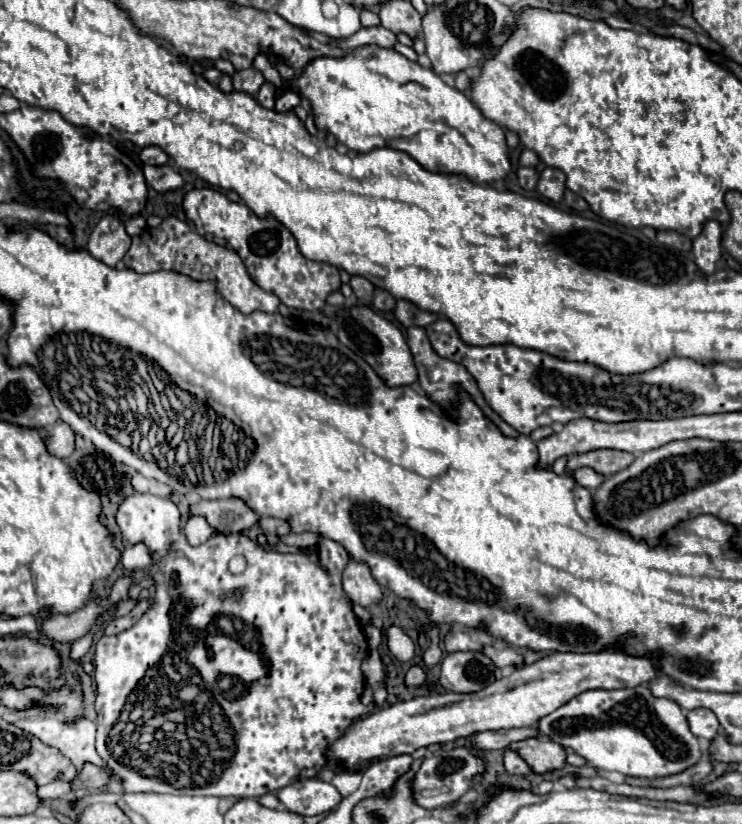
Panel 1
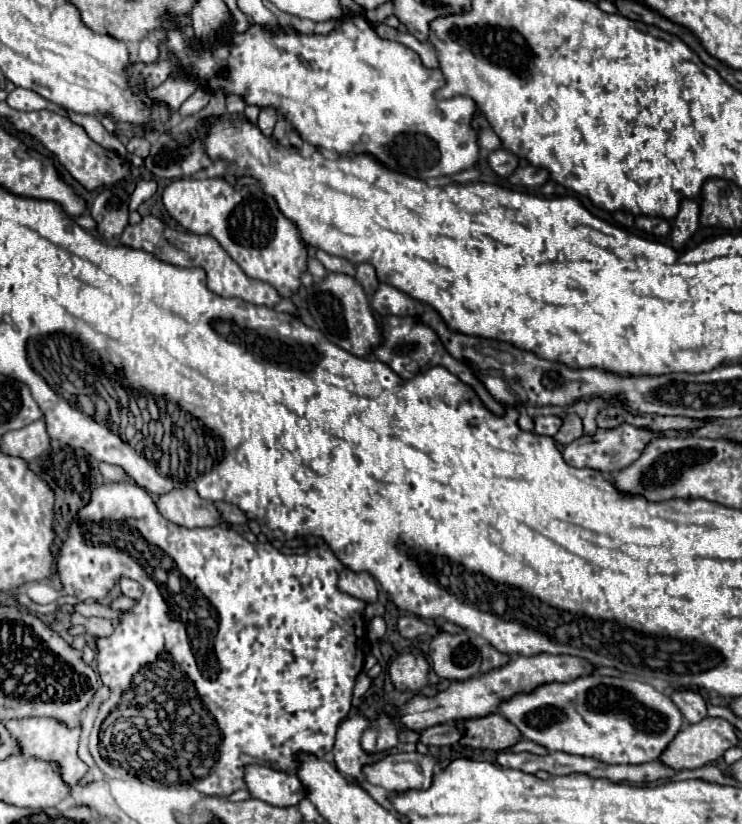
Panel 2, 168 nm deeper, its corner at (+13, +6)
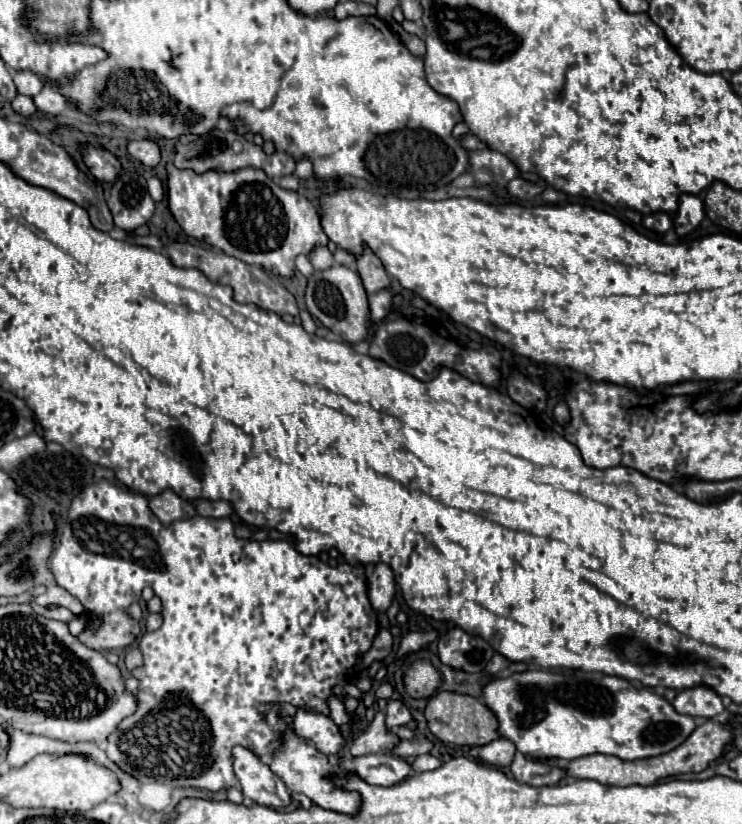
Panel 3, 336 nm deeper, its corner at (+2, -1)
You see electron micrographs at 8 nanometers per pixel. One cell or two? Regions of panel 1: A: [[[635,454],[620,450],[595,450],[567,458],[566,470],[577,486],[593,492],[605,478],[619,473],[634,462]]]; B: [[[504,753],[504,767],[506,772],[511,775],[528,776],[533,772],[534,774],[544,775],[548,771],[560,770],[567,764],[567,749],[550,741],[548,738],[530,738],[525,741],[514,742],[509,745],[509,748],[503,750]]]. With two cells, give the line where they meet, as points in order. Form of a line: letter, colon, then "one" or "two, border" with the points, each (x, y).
A: two, border (570, 473), (580, 467), (587, 466), (604, 478)
B: two, border (508, 748), (511, 748), (527, 764), (531, 771)

